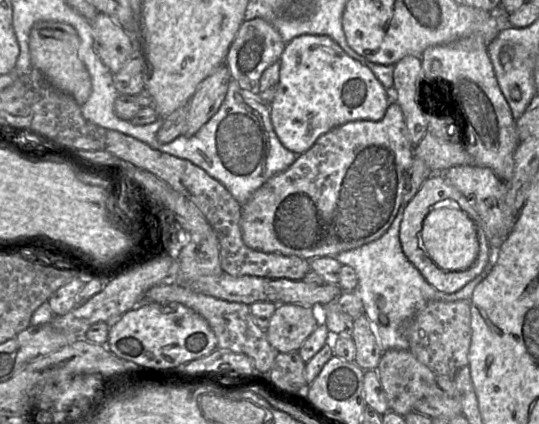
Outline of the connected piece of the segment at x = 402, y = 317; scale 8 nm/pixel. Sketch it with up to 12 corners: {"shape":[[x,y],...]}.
{"shape":[[401,204],[378,239],[335,258],[383,352],[409,350],[400,325],[429,301],[470,300],[496,262],[455,293],[431,286],[405,256]]}

